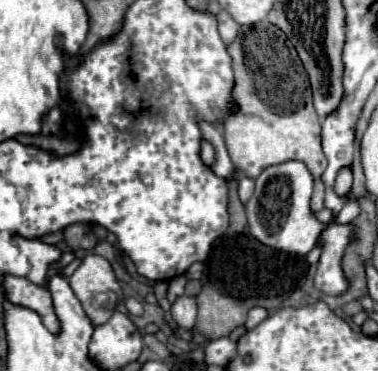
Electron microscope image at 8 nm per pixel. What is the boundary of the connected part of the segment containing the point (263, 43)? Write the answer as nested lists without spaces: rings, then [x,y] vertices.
[[[267,20],[241,28],[239,38],[227,48],[233,58],[235,86],[233,100],[237,112],[225,120],[225,144],[235,168],[249,178],[257,178],[265,168],[287,160],[305,162],[313,176],[311,210],[323,208],[321,174],[327,168],[321,150],[321,124],[313,108],[307,72],[289,38]]]

